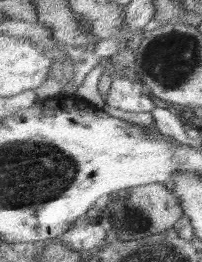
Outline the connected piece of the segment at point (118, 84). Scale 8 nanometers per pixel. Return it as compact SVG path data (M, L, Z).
M121 74L112 79L106 104L124 112L151 113L155 109L153 99L149 99L145 93L144 84L121 77Z

